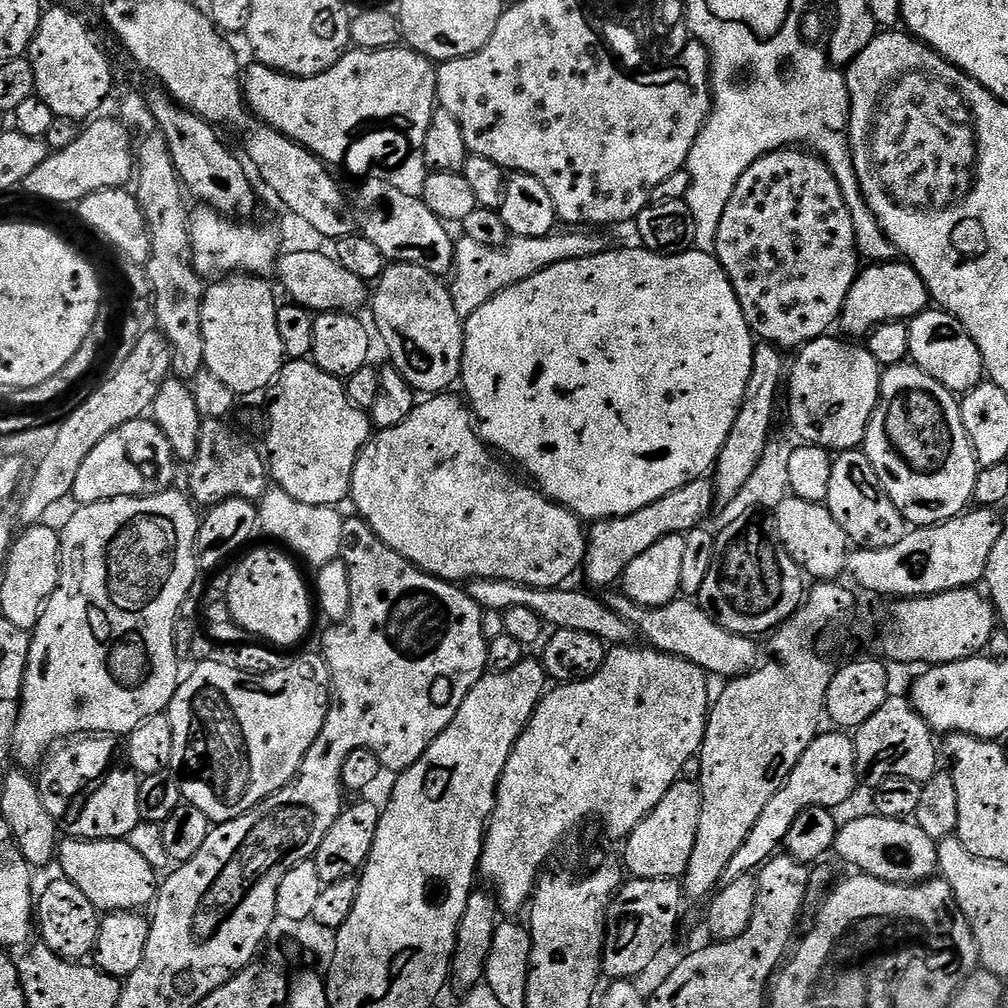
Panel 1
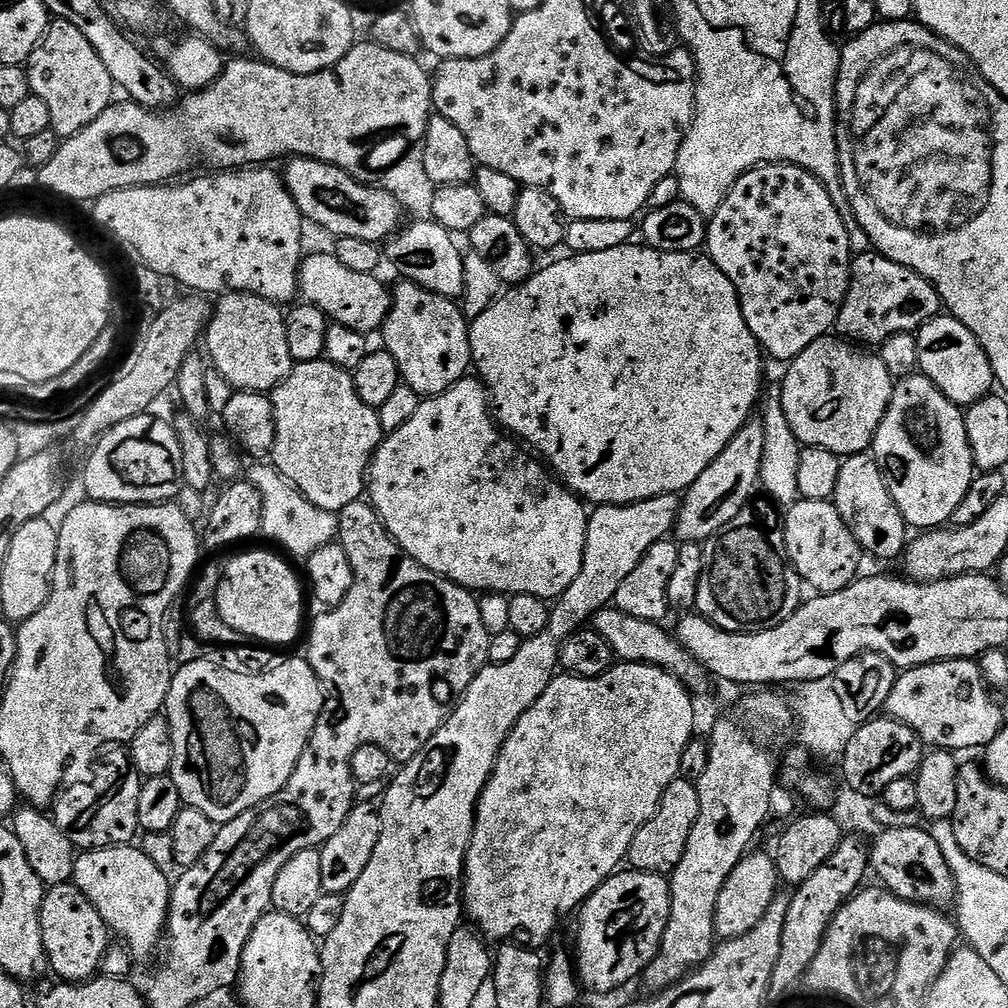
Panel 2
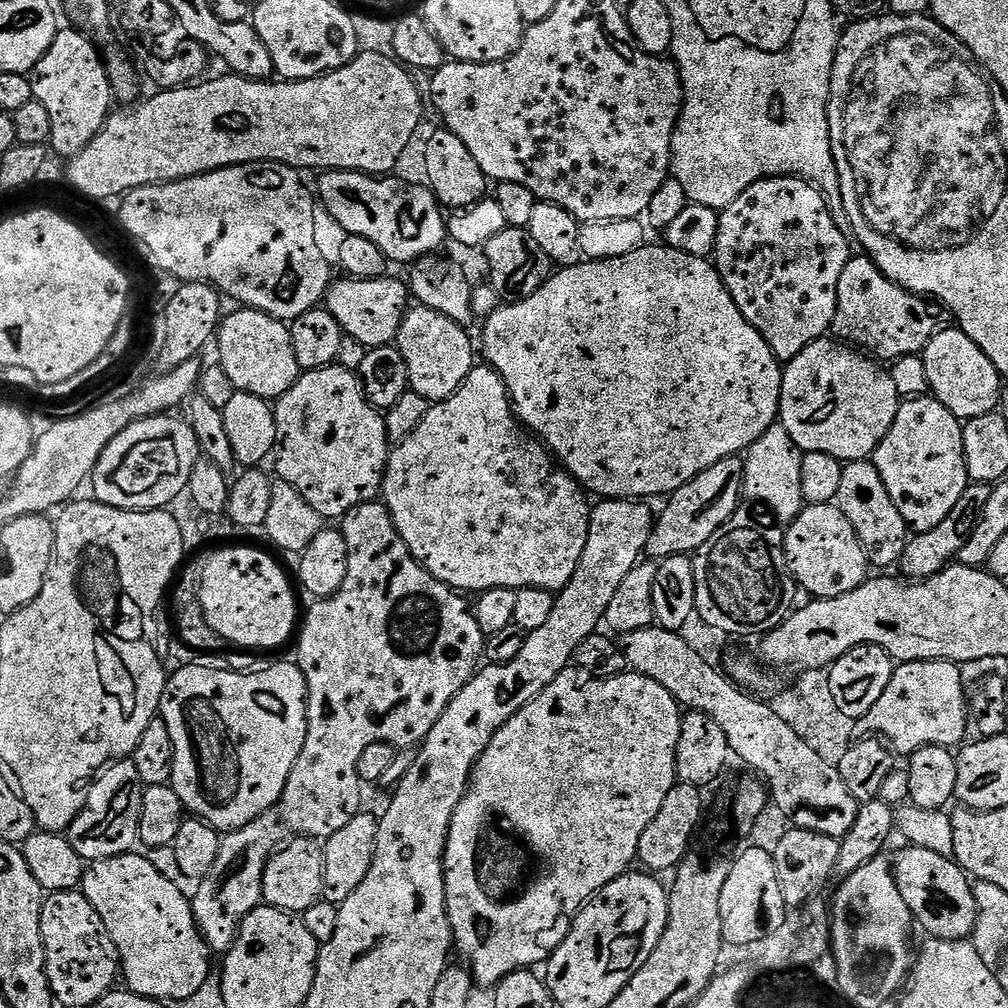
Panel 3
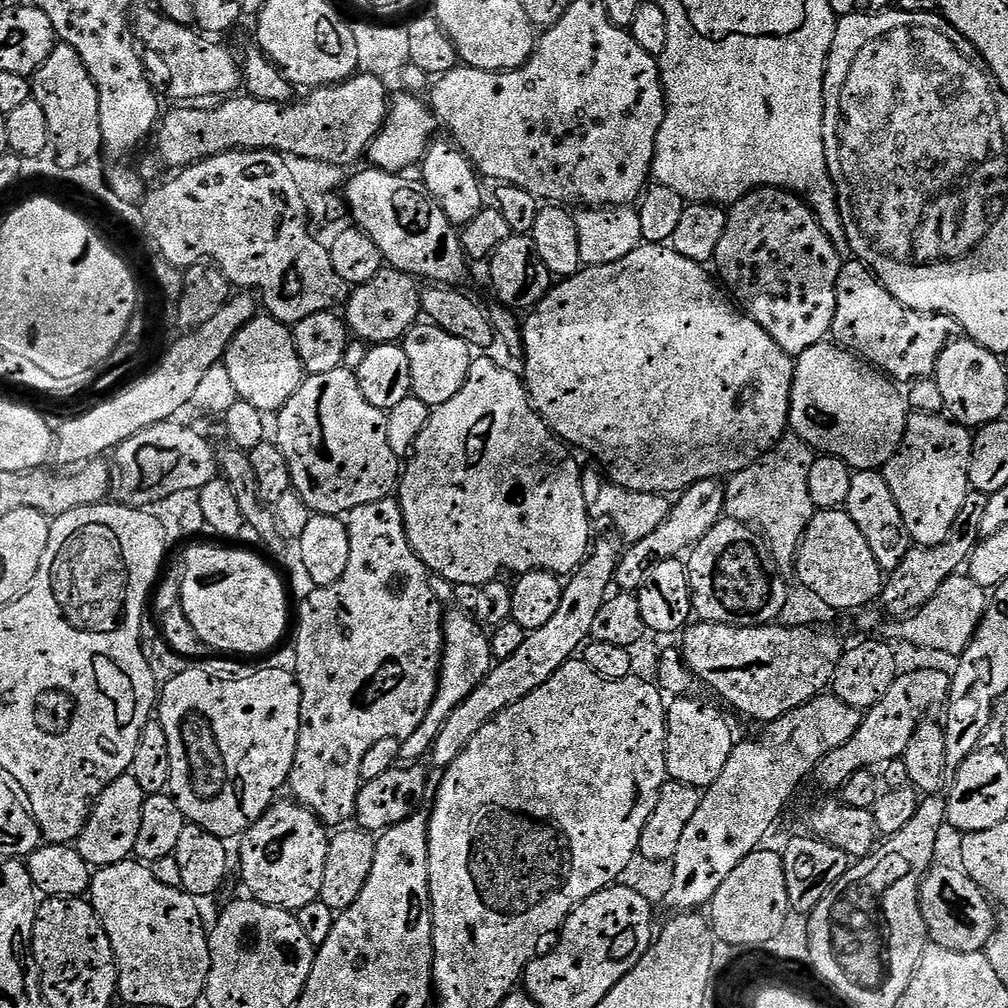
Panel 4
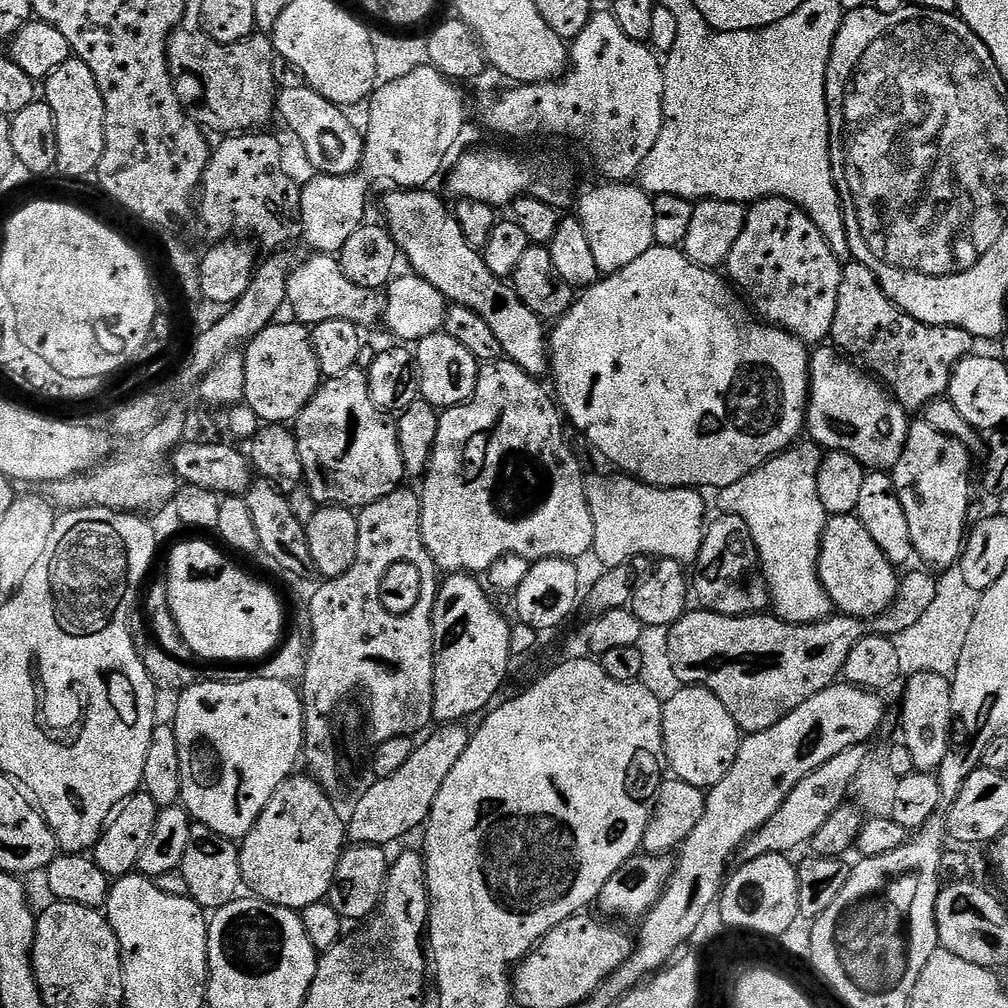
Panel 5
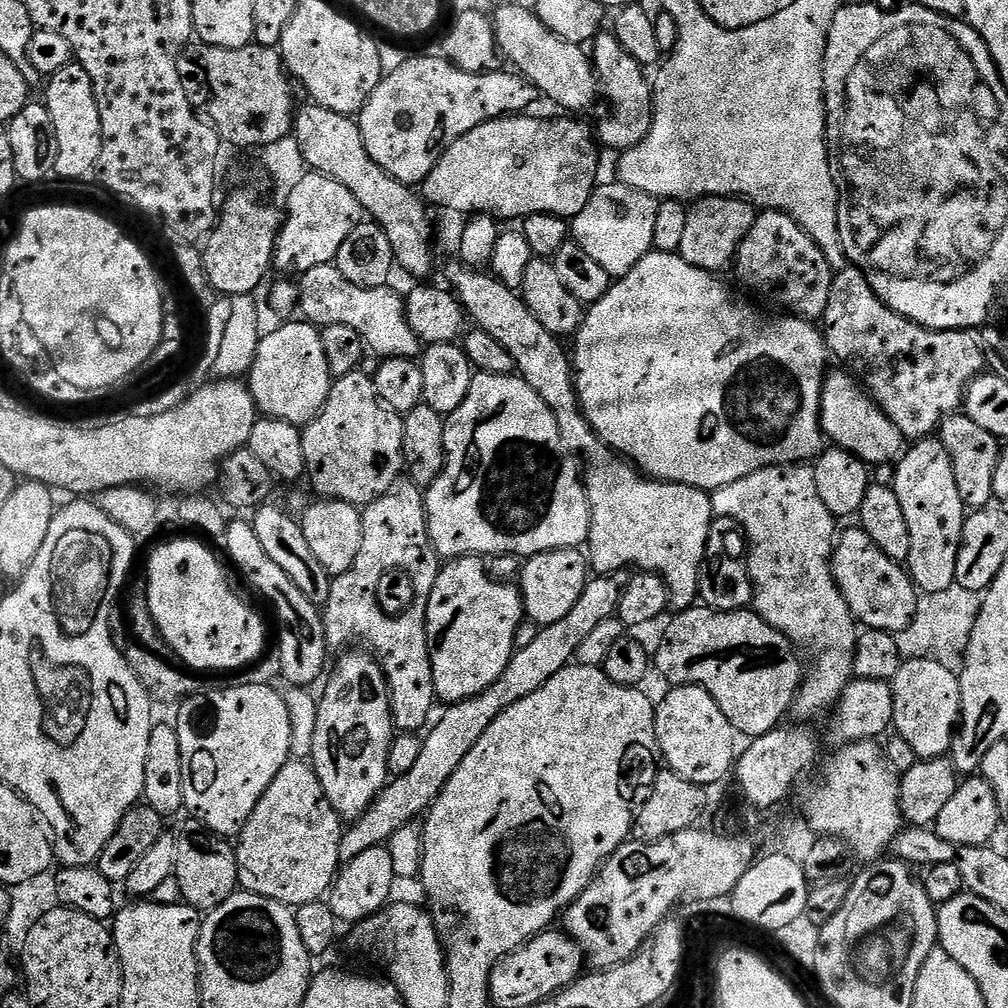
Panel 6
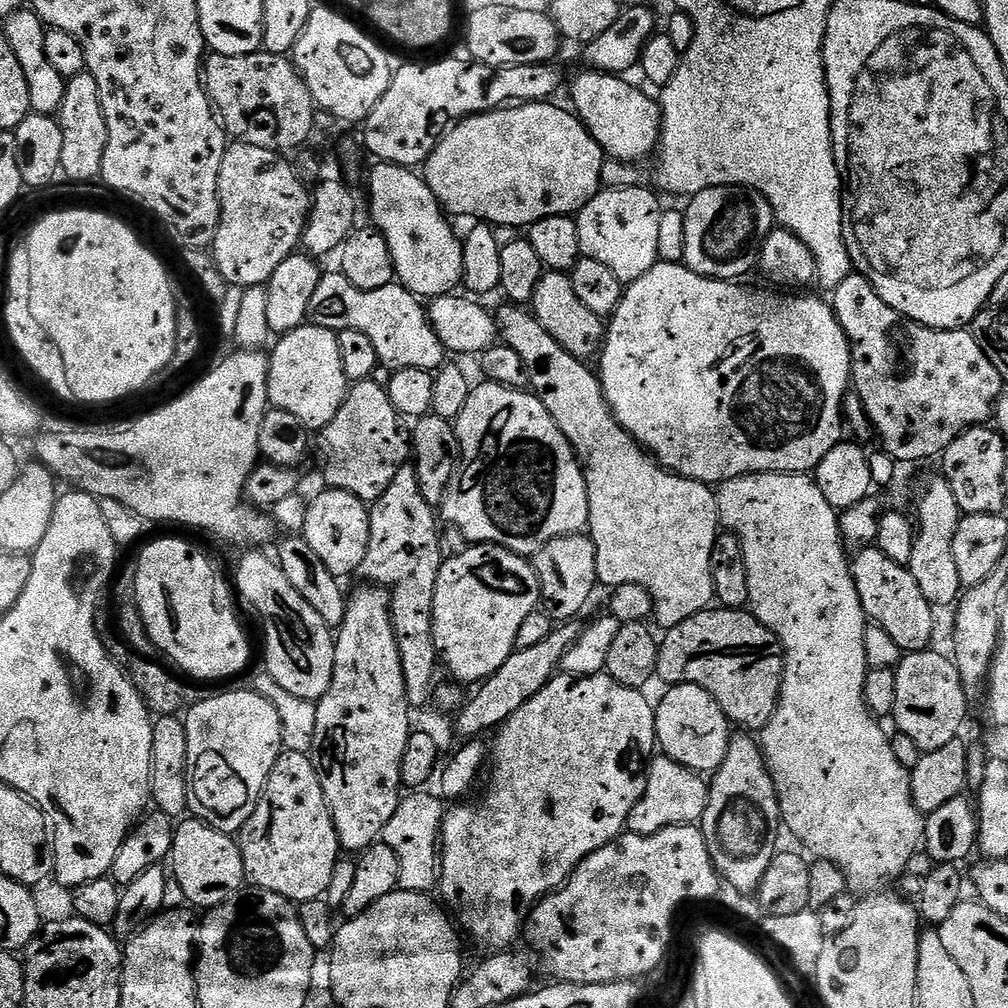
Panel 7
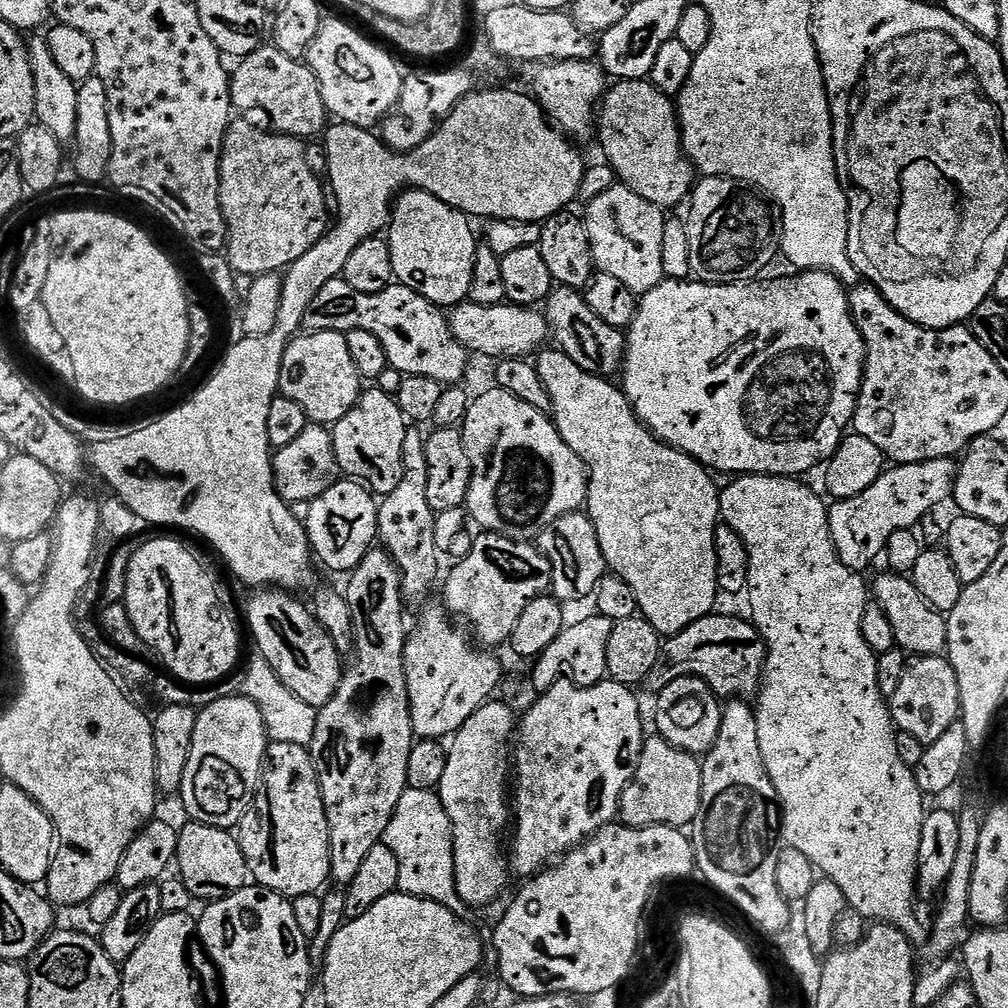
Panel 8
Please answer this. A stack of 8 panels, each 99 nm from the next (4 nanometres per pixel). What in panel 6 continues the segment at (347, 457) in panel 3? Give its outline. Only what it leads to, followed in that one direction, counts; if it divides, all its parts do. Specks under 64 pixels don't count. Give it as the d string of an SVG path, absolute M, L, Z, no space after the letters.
M364 370L341 376L333 383L322 410L303 433L306 476L312 479L310 488L317 497L367 506L382 498L405 471L404 416L380 401L375 379Z

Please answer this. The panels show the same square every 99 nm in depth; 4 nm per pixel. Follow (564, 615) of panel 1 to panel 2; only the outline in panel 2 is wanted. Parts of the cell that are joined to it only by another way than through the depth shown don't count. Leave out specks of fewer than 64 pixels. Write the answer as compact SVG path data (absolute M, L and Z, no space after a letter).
M609 606L602 609L601 612L597 612L590 621L591 631L606 638L606 642L610 642L617 661L626 664L658 666L662 670L674 674L674 678L683 682L689 692L693 694L707 693L710 688L710 686L708 687L708 683L710 683L708 672L694 658L694 654L690 654L690 650L686 650L686 646L682 646L682 642L676 639L669 629L667 632L664 627L663 623L654 620L634 618L630 614L618 610L615 606Z

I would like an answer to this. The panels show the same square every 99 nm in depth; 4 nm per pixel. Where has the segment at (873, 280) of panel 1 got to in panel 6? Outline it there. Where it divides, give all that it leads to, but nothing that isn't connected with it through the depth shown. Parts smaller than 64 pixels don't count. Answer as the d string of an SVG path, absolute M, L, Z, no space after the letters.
M845 266L833 275L822 331L829 353L849 364L868 395L908 442L931 437L942 417L963 405L969 382L986 368L980 341L971 331L934 332L907 320L880 301L855 266Z

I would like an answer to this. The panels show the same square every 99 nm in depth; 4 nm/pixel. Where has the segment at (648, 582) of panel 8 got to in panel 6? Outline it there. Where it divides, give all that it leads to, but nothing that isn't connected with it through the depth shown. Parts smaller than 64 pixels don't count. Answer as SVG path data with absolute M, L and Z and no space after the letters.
M456 266L448 280L467 319L490 334L490 338L496 339L509 352L510 358L514 358L516 372L534 389L538 398L550 406L565 448L586 465L582 479L590 506L586 559L591 571L620 574L623 568L632 568L652 572L666 582L668 606L673 613L693 607L700 594L700 567L714 519L711 495L685 484L653 480L600 441L576 398L569 353L560 345L563 343L530 314L519 291L507 288L491 274L463 266Z

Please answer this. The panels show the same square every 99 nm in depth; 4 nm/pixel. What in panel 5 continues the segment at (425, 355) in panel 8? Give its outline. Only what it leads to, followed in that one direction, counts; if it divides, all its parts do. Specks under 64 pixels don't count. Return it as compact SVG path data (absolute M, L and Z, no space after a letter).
M312 254L309 260L304 260L296 269L287 273L288 290L286 304L297 321L305 326L318 322L328 322L330 318L342 318L353 322L368 312L369 293L360 288L342 270L339 259L335 255Z

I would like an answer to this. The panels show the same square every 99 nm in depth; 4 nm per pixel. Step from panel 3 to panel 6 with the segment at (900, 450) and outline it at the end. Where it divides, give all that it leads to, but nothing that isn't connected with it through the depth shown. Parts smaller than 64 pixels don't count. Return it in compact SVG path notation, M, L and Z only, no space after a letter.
M938 438L917 440L899 457L895 468L896 497L902 505L906 527L910 530L906 571L921 593L947 590L956 583L956 563L966 515L958 494L958 482L954 482L950 454Z

